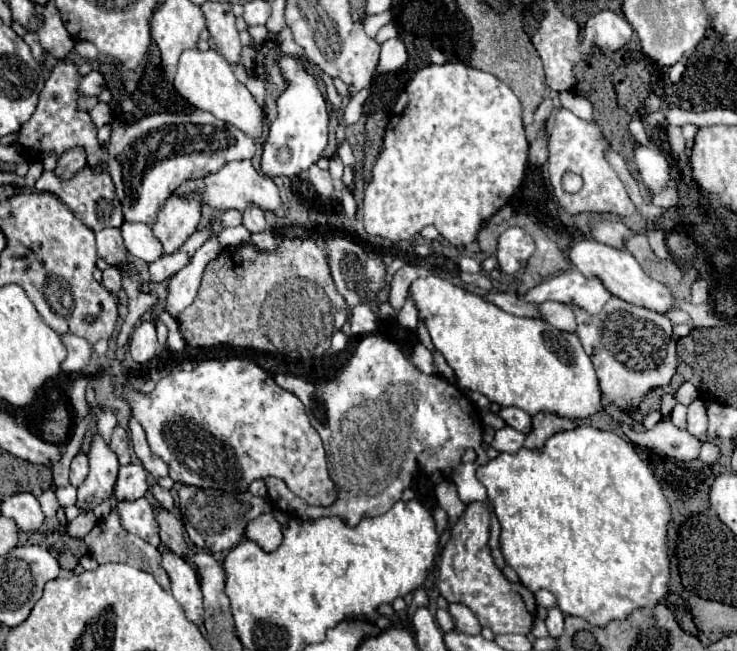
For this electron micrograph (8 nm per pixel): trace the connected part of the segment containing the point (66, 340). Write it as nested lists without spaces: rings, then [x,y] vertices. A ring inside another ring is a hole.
[[[65,333],[61,335],[63,345],[67,347],[67,357],[61,363],[61,371],[65,373],[79,373],[81,369],[87,367],[93,351],[91,351],[91,343],[83,337],[77,337],[73,333]]]

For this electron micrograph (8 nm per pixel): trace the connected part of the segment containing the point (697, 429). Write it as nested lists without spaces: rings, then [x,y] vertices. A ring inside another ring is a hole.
[[[697,399],[689,405],[687,421],[689,421],[687,431],[693,433],[695,437],[701,437],[701,441],[705,443],[707,441],[707,407],[705,407],[703,401]]]

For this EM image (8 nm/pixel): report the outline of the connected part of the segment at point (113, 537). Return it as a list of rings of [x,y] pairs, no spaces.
[[[111,511],[107,519],[99,521],[83,539],[85,539],[87,547],[89,547],[91,557],[93,557],[97,563],[131,563],[131,565],[135,565],[135,567],[151,573],[165,591],[171,589],[171,581],[169,581],[165,569],[161,567],[161,553],[159,553],[159,549],[155,549],[153,545],[145,543],[143,539],[137,539],[137,535],[127,533],[127,531],[121,527],[121,519],[119,519],[119,515],[117,515],[115,511]]]

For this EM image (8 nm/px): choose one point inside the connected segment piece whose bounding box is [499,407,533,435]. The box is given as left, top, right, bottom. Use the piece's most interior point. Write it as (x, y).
(514, 417)

